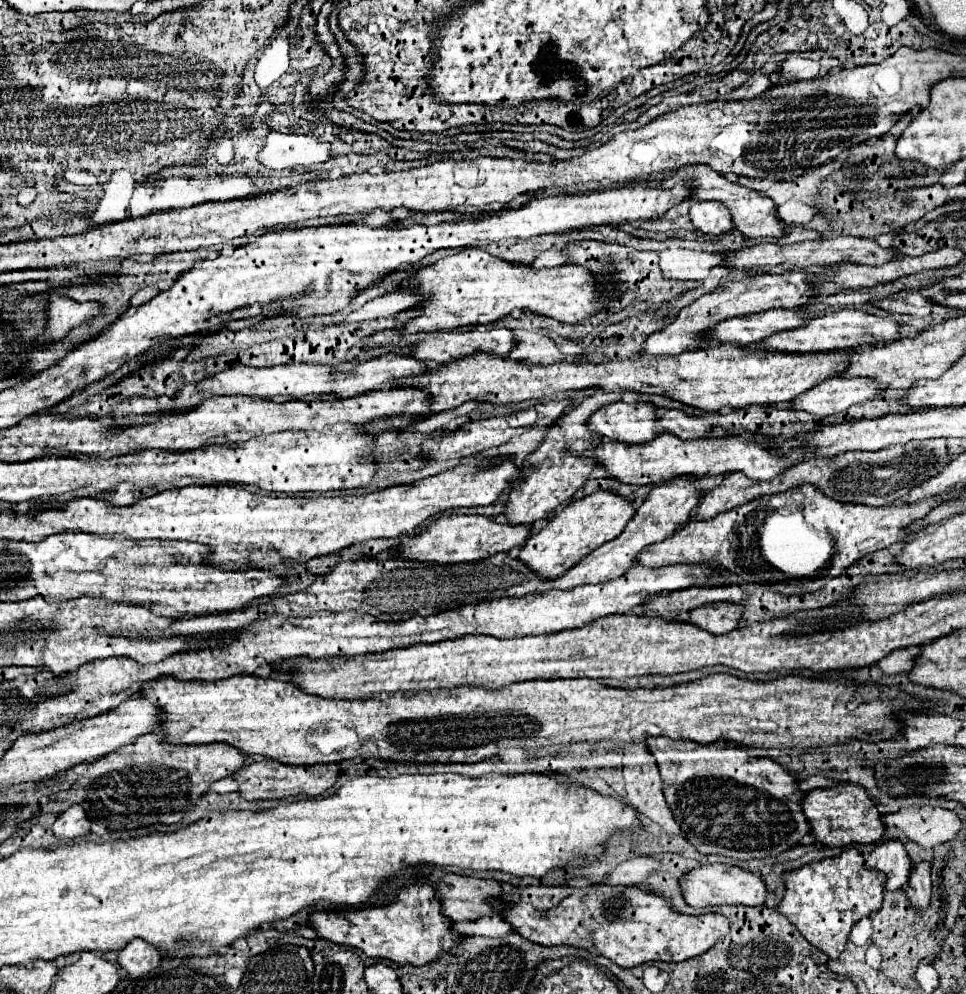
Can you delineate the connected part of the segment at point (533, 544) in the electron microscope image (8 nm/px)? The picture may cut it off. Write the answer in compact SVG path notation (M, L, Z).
M605 490L593 492L591 496L585 496L563 508L549 520L549 524L539 534L531 536L521 548L519 560L529 566L529 570L539 574L539 578L555 580L579 560L583 560L587 554L591 554L595 548L617 538L627 526L627 522L633 518L633 514L633 502L629 502L627 498Z

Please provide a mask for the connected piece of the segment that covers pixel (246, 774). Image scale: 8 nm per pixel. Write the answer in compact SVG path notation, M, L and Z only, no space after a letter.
M263 760L259 764L251 764L235 772L235 780L239 782L239 794L247 800L275 800L275 798L289 798L297 794L307 794L307 796L321 796L325 790L329 790L341 770L339 764L315 764L315 766L287 766L279 764L275 760Z

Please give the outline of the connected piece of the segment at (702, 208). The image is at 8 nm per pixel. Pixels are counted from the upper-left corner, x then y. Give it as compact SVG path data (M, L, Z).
M693 202L689 210L695 230L711 236L719 236L733 230L729 210L721 202Z

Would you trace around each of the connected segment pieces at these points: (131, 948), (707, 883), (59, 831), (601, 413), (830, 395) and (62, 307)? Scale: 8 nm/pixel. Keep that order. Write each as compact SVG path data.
M131 940L121 952L119 952L119 964L125 968L131 976L139 978L155 970L161 962L159 950L145 940Z
M699 864L679 880L679 886L685 902L693 908L705 908L705 906L717 906L717 904L761 906L767 896L765 884L759 876L731 864Z
M71 806L63 814L59 814L59 818L53 824L53 832L61 840L73 840L73 838L89 834L91 832L89 826L91 826L91 822L87 820L83 808Z
M613 402L599 408L589 418L589 428L601 438L617 442L649 442L655 438L657 408L653 404Z
M833 376L799 394L793 400L795 410L805 410L821 418L845 412L853 404L863 404L879 394L879 386L871 378L841 378Z
M53 294L53 296L49 298L49 308L47 308L49 318L47 318L47 326L45 326L43 342L45 342L45 338L47 338L47 340L61 340L71 328L77 328L79 324L83 324L83 322L95 318L95 316L99 314L99 310L101 310L101 306L99 306L97 302L83 302L83 304L79 304L79 302L71 300L71 298Z

